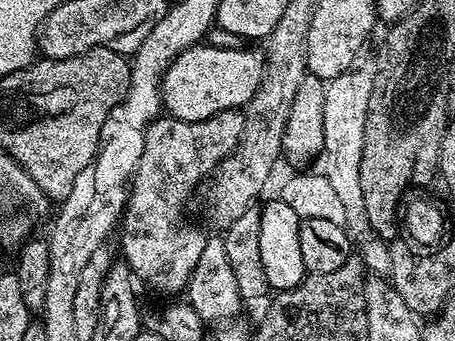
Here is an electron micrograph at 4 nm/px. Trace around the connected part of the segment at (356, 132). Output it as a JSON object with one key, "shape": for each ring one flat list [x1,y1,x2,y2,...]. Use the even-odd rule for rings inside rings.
{"shape":[[361,62,326,83,323,98,323,146,315,164,321,167,318,169,325,175,327,182,331,182,331,187,339,197,345,215,343,227,359,256,361,252,362,262,370,268,368,271,372,275,385,278,391,270,389,246,371,230,367,222,367,206,363,206,363,186,359,186,359,162,363,162,363,134,367,126,374,71,372,63]]}

